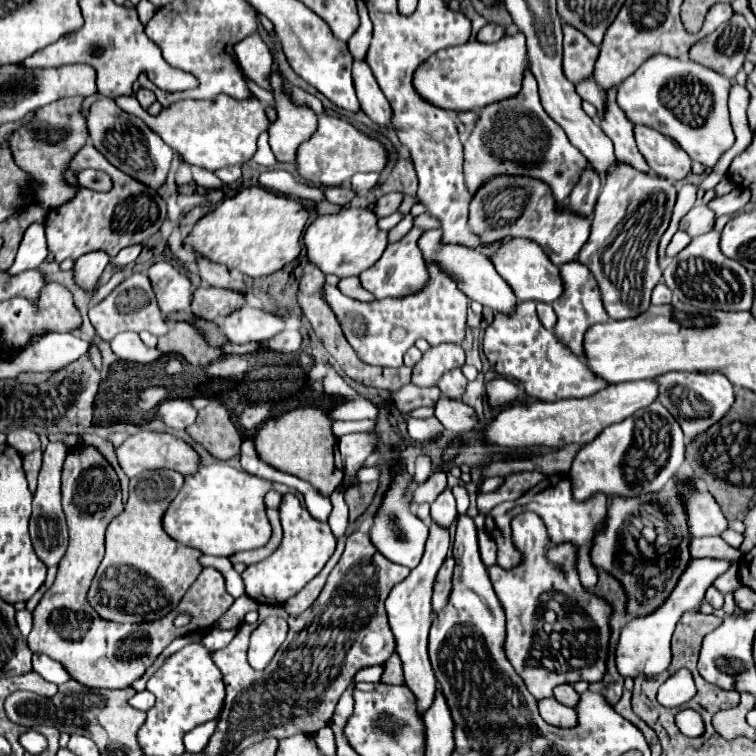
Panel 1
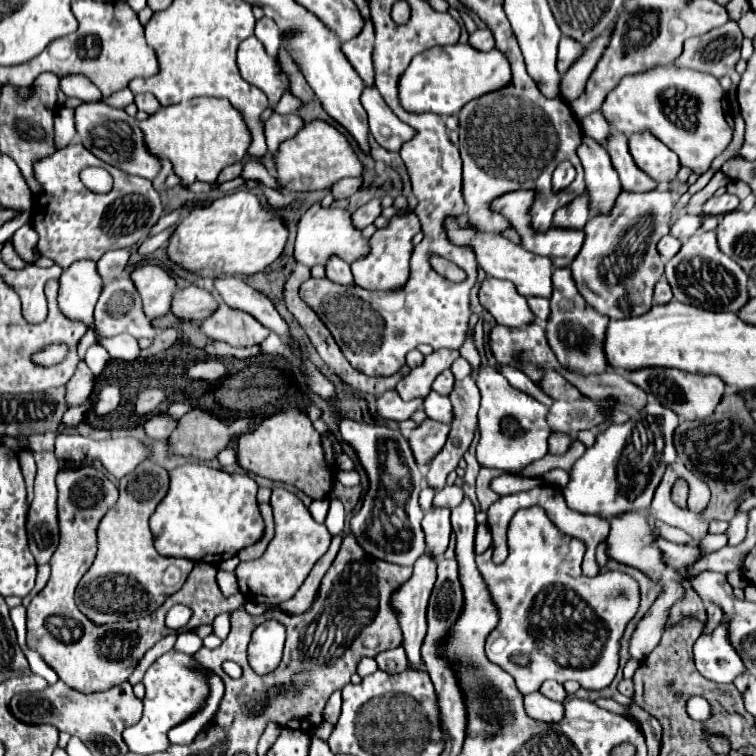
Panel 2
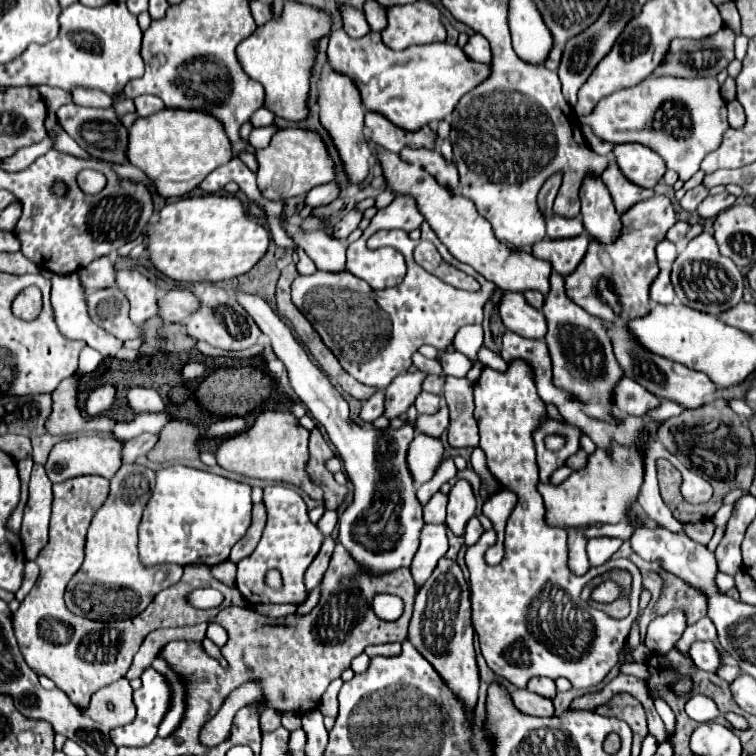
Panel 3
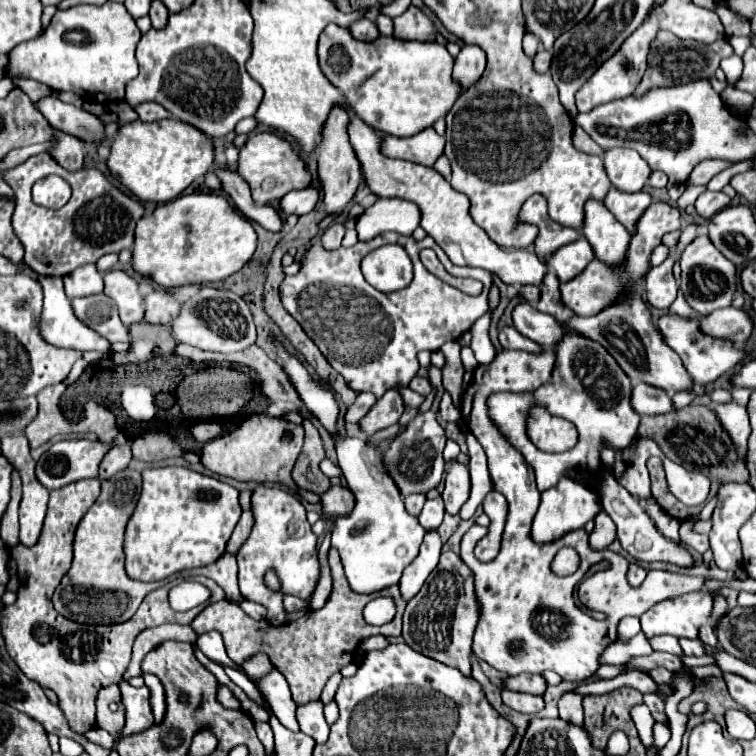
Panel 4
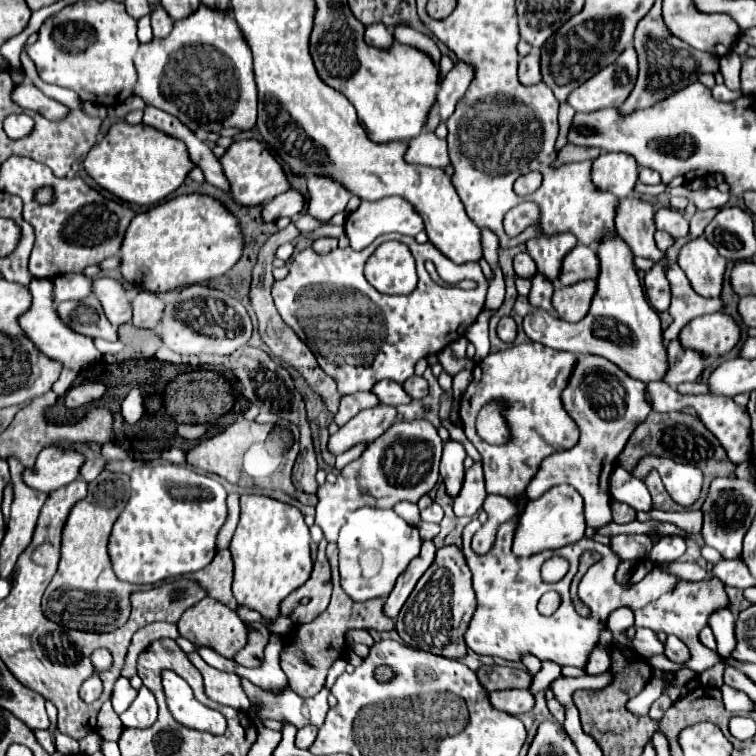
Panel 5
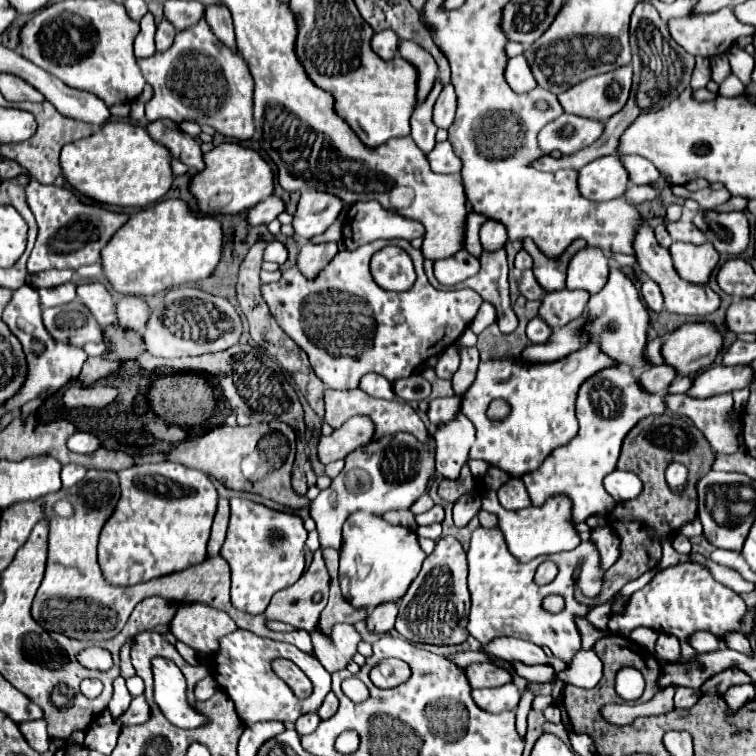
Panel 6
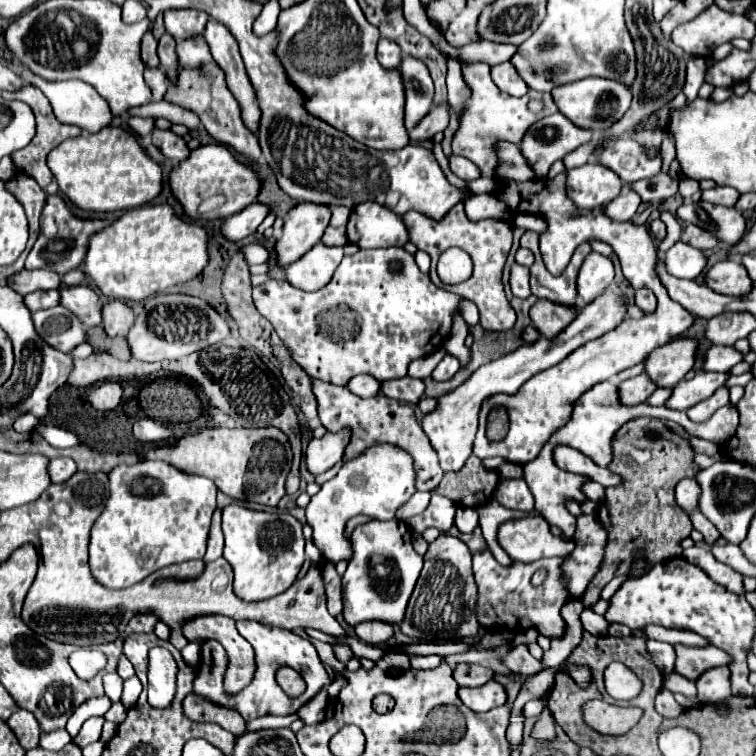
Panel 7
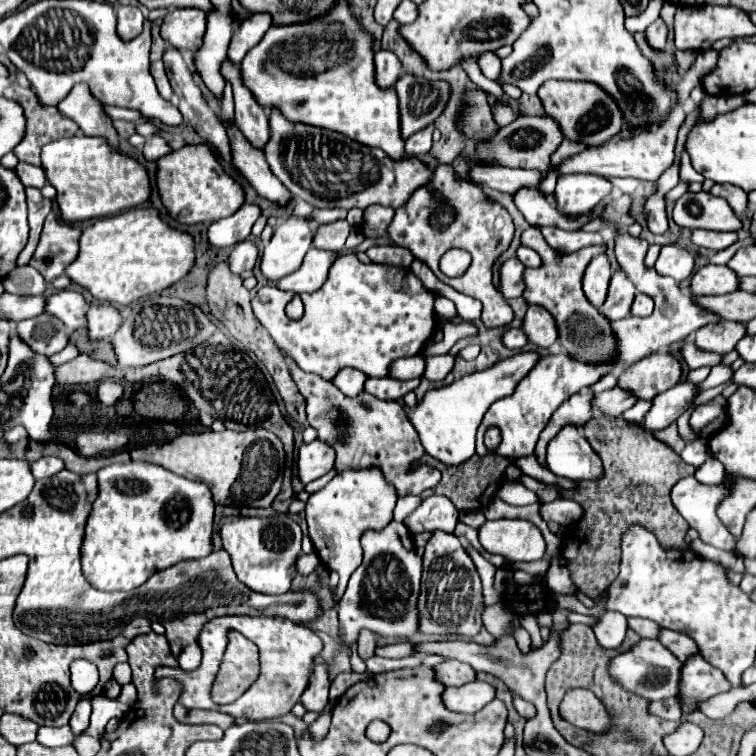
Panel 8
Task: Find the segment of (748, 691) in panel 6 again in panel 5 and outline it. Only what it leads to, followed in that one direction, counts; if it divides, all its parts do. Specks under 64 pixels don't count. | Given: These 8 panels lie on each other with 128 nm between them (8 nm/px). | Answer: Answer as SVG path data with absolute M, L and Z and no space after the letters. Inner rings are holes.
M723 684L720 690L726 710L733 713L750 712L754 710L755 704L745 693L730 688L726 684Z

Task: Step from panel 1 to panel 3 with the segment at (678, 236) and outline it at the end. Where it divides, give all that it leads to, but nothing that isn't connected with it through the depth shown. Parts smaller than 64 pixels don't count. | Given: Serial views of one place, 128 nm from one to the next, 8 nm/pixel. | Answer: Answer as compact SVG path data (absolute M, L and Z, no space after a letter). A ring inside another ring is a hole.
M662 240L658 246L656 246L656 256L658 256L658 264L660 268L668 268L672 266L672 262L676 260L676 246L668 240Z

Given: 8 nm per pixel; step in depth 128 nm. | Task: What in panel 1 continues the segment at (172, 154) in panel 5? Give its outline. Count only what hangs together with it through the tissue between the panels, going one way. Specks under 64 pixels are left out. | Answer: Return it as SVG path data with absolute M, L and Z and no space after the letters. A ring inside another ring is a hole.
M218 96L216 100L182 100L164 108L157 116L142 112L140 118L176 154L180 154L186 164L210 172L248 162L256 152L256 140L260 132L268 128L264 106L256 98L234 100L230 96Z

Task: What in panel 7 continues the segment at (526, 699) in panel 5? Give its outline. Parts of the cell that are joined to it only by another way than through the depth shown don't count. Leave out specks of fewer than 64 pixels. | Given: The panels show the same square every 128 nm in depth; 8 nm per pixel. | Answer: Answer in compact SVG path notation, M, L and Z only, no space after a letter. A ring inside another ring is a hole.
M492 680L478 688L460 688L458 698L474 712L488 712L490 708L502 706L506 702L506 692L502 684Z

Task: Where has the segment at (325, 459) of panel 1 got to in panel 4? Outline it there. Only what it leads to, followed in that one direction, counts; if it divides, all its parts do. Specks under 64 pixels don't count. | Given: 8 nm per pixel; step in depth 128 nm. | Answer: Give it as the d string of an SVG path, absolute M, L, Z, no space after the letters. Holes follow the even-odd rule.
M254 414L246 420L242 420L236 430L206 442L200 452L200 462L214 474L228 476L234 480L260 482L260 484L272 482L272 484L288 486L290 490L296 490L300 496L304 496L306 502L316 504L320 500L320 496L316 496L312 492L298 490L290 478L292 466L302 450L302 438L304 438L304 428L300 424L288 424L280 418Z

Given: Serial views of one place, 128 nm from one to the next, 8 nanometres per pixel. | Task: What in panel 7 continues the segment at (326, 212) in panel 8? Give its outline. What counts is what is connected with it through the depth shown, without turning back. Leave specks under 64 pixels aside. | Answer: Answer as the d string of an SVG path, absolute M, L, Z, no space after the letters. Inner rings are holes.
M334 206L331 209L331 219L329 225L334 227L345 226L348 222L351 209L346 206Z

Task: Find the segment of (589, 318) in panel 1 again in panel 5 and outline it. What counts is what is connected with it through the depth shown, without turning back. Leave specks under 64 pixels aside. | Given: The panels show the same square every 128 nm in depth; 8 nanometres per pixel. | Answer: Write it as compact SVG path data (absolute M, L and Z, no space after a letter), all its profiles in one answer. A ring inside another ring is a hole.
M534 274L530 282L532 282L532 290L528 294L530 304L536 306L536 308L552 312L552 304L550 304L550 298L552 298L552 292L554 292L552 282L546 280L542 274ZM580 356L572 372L570 384L564 390L564 408L580 428L580 440L574 448L556 452L540 464L536 476L528 484L526 496L530 500L540 498L546 490L558 484L574 486L584 498L586 526L600 528L612 520L612 498L608 492L608 480L614 470L618 454L624 450L630 434L652 412L652 402L644 398L646 384L628 378L616 364L598 356ZM488 404L482 408L476 420L476 430L478 430L478 436L490 444L504 444L510 438L510 430L500 414L500 408L496 408L496 404L494 406Z

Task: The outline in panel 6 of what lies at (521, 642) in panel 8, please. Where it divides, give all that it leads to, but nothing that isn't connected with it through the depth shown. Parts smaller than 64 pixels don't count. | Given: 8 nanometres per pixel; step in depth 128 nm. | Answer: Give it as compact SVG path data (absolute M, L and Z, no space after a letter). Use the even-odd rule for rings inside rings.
M512 660L512 670L526 678L528 682L552 682L554 680L554 668L552 666L528 666L524 662Z

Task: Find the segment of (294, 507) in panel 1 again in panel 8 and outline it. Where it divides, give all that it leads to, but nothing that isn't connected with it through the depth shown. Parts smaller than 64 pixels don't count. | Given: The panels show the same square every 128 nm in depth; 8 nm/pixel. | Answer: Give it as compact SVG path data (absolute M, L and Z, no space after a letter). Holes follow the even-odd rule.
M288 516L274 518L244 518L226 522L220 530L222 546L232 558L234 572L240 582L260 594L284 594L290 590L290 566L300 554L302 530Z

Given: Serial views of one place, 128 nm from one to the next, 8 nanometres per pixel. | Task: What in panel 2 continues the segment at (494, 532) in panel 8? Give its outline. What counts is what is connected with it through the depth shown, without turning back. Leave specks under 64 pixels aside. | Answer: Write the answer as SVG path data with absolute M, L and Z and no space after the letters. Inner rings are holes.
M650 402L646 408L634 412L626 424L614 424L598 434L594 446L570 470L570 482L562 490L568 508L580 514L600 514L608 520L648 508L666 464L676 460L672 444L676 426L678 414L672 414L660 402ZM502 474L498 478L492 480L492 490L500 496L504 494L512 494L512 492L524 492L524 490L532 490L536 486L542 486L542 482L538 478L526 478L526 476L512 476L512 474Z

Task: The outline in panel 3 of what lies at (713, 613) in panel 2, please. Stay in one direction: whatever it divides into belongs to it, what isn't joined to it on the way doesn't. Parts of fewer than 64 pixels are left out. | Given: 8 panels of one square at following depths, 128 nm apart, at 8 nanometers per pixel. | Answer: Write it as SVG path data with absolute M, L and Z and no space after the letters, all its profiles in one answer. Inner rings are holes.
M708 616L702 618L702 620L698 620L694 626L686 628L684 634L682 634L682 638L676 642L674 648L680 650L688 658L688 646L692 642L696 642L696 640L710 640L710 642L716 640L716 628L714 628L714 624L712 624L712 620Z

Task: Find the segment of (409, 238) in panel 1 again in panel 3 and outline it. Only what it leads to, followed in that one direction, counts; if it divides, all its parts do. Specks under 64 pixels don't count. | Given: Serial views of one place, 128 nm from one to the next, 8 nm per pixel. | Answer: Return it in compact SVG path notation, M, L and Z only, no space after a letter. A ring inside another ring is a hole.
M394 196L394 200L386 208L380 208L376 212L376 216L370 220L370 224L362 236L366 236L366 240L368 240L376 230L382 230L382 228L400 228L404 232L412 232L412 230L420 228L422 222L424 222L424 218L418 212L416 202L412 198ZM360 238L348 246L346 268L368 282L374 290L384 290L402 282L406 274L404 256L394 248L368 250L366 240Z

